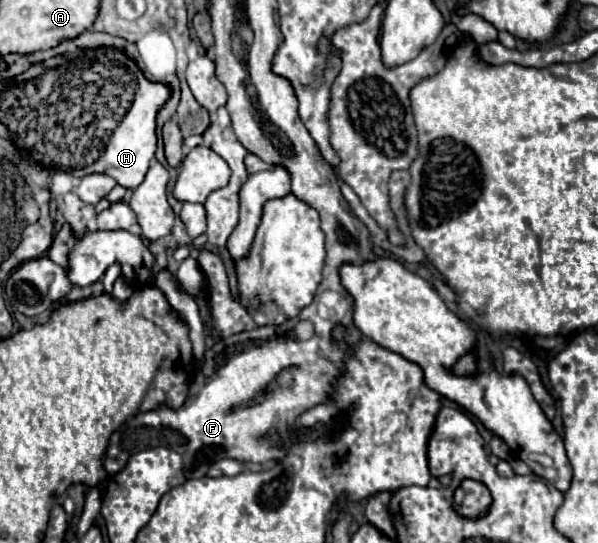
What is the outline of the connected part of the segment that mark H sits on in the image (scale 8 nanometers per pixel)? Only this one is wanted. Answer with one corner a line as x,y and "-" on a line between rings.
118,49
118,57
126,57
128,59
126,65
130,65
130,69
134,69
134,75
142,77
142,81
138,81
138,89
136,89
132,107
128,109
128,113
124,115
120,125
114,129
110,143
106,145
106,151
98,159
98,165
94,165
94,169
98,169
98,173
114,177
126,189
136,189
146,177
146,171
150,167
150,159
156,155
156,145
158,145
156,115
170,99
172,89
168,83
154,83
154,81
146,79
142,69
138,67
138,63
132,61
128,55
124,55
124,49

